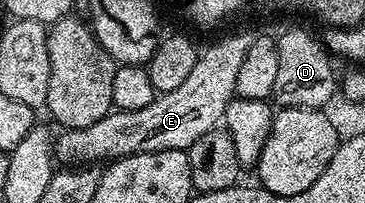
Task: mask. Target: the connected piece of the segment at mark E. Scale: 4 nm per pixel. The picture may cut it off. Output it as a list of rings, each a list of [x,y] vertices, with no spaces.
[[[234,33],[207,49],[203,48],[196,59],[196,67],[192,67],[192,72],[185,77],[184,83],[180,83],[180,87],[172,91],[157,94],[154,101],[148,103],[148,107],[140,107],[140,111],[111,111],[104,119],[100,119],[100,123],[92,123],[92,127],[59,132],[59,137],[57,134],[54,141],[57,160],[70,161],[66,163],[106,163],[111,159],[131,157],[137,153],[169,149],[189,150],[190,145],[200,139],[200,135],[219,128],[220,122],[225,118],[228,103],[236,96],[236,75],[240,75],[240,67],[244,64],[244,55],[248,55],[251,40],[251,34]]]

